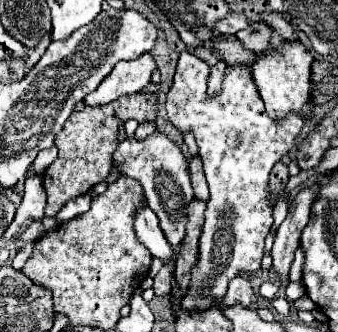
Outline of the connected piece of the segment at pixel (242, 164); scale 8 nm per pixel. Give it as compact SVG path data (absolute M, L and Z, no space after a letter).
M187 50L181 52L165 104L171 124L181 132L191 130L195 134L211 192L199 240L199 260L193 268L191 286L181 300L183 310L217 306L217 300L225 296L231 278L261 268L265 236L273 224L269 174L275 162L295 148L295 138L303 128L303 118L299 114L289 114L285 122L269 118L249 66L227 66L223 86L215 96L207 94L207 76L209 66L201 58Z

